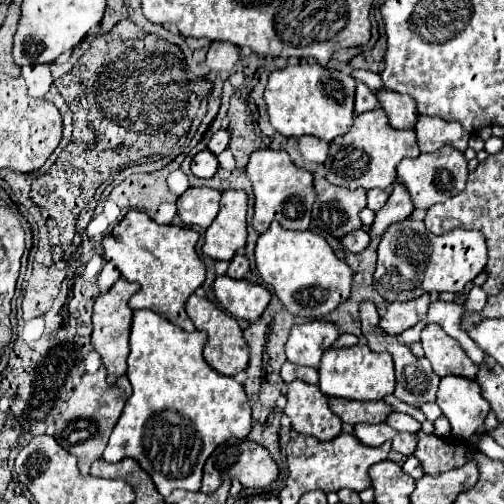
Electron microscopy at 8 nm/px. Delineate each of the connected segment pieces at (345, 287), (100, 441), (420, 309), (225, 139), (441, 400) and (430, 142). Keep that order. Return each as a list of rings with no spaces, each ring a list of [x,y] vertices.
[[[273,220],[269,230],[263,232],[257,240],[255,262],[261,280],[275,290],[283,306],[295,316],[327,316],[351,296],[351,266],[345,260],[339,260],[333,254],[333,248],[327,244],[327,240],[315,232],[285,230],[277,220]]]
[[[101,366],[95,374],[83,374],[81,384],[73,390],[73,396],[67,402],[67,410],[55,422],[55,440],[59,440],[59,444],[67,448],[67,452],[79,458],[79,472],[89,474],[91,464],[101,458],[111,436],[111,430],[117,424],[131,392],[133,388],[127,376],[121,376],[115,384],[107,384],[105,366]]]
[[[423,294],[423,296],[409,300],[409,302],[391,302],[387,306],[387,312],[381,318],[379,326],[387,334],[399,336],[407,328],[415,326],[417,320],[421,320],[427,314],[427,304],[429,304],[429,294]]]
[[[219,130],[211,136],[209,140],[209,150],[215,152],[215,154],[221,154],[227,146],[229,146],[229,140],[231,140],[231,134],[227,130]]]
[[[445,376],[441,380],[437,404],[451,422],[453,436],[459,440],[467,440],[471,434],[479,432],[487,412],[491,410],[479,384],[459,376]]]
[[[419,116],[415,132],[421,152],[435,152],[445,144],[457,148],[459,152],[465,152],[471,136],[459,122],[445,122],[441,118],[431,116]]]

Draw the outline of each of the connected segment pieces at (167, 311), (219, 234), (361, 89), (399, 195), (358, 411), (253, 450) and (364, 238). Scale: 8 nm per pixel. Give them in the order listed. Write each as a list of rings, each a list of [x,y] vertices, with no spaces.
[[[129,210],[111,234],[103,238],[105,260],[113,262],[125,280],[141,284],[141,290],[129,300],[133,310],[149,308],[187,332],[195,330],[185,312],[185,302],[205,282],[205,264],[195,252],[197,240],[199,232],[173,224],[161,226],[141,210]]]
[[[225,190],[221,210],[205,232],[203,252],[213,260],[231,260],[247,242],[247,194]]]
[[[357,84],[357,96],[355,96],[355,112],[357,114],[363,114],[363,112],[367,112],[367,110],[373,110],[373,108],[377,108],[377,96],[371,92],[371,88],[369,86],[365,86],[365,84]]]
[[[395,180],[389,200],[385,202],[385,206],[375,216],[375,224],[371,226],[371,234],[381,234],[389,224],[409,218],[413,210],[415,210],[413,200],[411,200],[407,188],[399,180]]]
[[[329,398],[329,408],[343,422],[349,422],[349,424],[359,424],[359,422],[381,424],[393,412],[393,408],[389,404],[385,404],[383,400],[355,402],[355,400],[335,400],[335,398]]]
[[[231,438],[225,444],[217,446],[215,452],[209,456],[209,460],[205,464],[205,470],[203,470],[203,488],[201,488],[201,492],[205,492],[205,494],[215,492],[225,478],[239,480],[247,488],[263,488],[263,486],[269,486],[277,478],[277,474],[279,474],[279,468],[275,464],[275,460],[271,458],[271,454],[267,452],[267,448],[263,448],[261,444],[255,444],[251,440]]]
[[[355,230],[355,232],[347,234],[347,236],[341,240],[343,248],[349,250],[349,252],[353,252],[353,254],[363,252],[363,250],[369,246],[369,242],[371,242],[371,238],[369,238],[369,234],[367,234],[365,230]]]

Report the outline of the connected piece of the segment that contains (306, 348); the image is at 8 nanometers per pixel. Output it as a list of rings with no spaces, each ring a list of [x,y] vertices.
[[[305,322],[291,328],[287,340],[287,360],[301,366],[319,368],[319,360],[325,350],[339,338],[337,326],[329,322]]]

